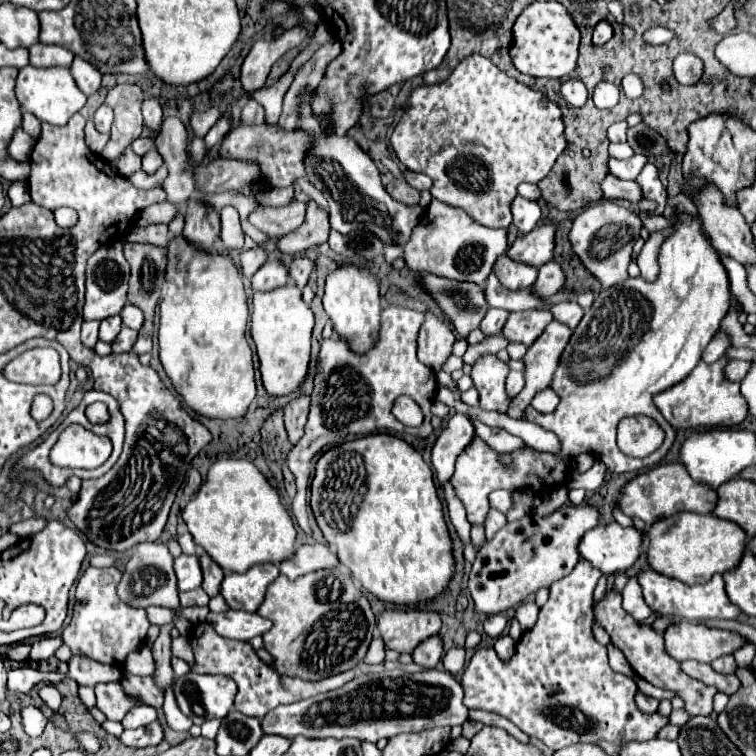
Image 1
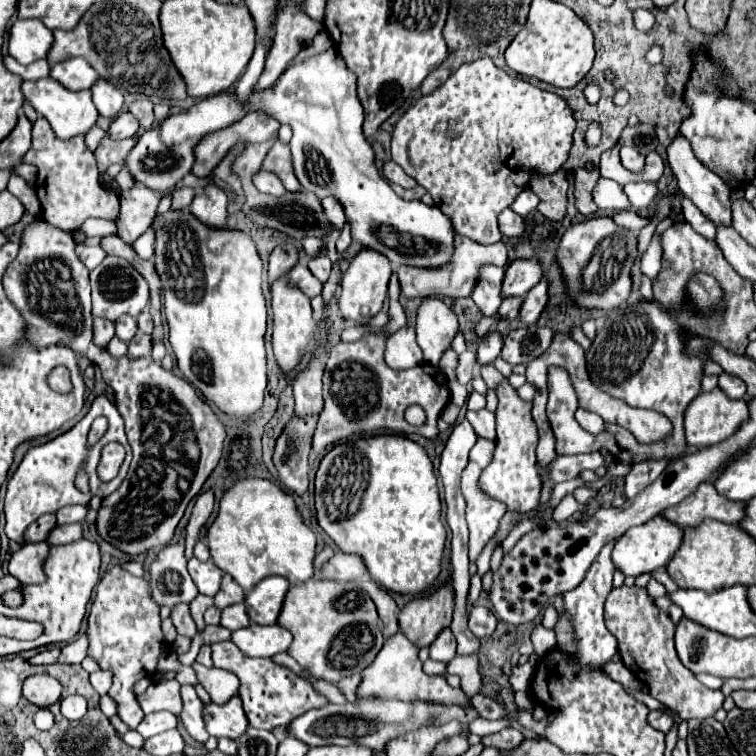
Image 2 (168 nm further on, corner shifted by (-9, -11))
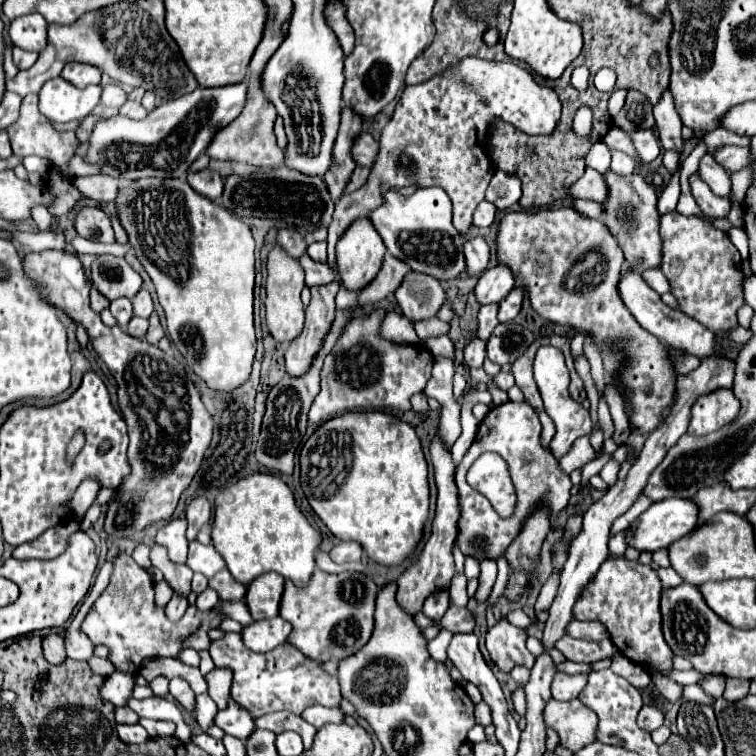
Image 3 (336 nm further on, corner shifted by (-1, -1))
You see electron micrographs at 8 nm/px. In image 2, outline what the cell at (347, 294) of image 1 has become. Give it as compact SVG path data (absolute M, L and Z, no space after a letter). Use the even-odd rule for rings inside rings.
M367 249L367 251L361 251L359 255L355 255L355 259L351 259L351 265L343 273L343 279L341 279L341 293L337 297L341 317L347 321L353 321L357 325L369 325L369 319L375 317L383 307L391 273L393 271L391 271L389 259L383 257L381 253Z

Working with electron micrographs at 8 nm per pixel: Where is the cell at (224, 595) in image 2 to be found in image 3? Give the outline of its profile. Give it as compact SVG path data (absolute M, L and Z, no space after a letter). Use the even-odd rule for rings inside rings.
M223 569L215 577L211 577L209 587L213 587L217 591L221 601L241 601L247 591L247 587L241 585L239 581L235 581L227 569Z

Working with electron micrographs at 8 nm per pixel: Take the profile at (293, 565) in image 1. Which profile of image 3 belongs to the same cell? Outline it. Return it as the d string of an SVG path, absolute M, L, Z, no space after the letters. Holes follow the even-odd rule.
M341 543L341 545L335 545L333 551L331 551L331 559L335 563L347 563L347 561L361 561L361 545L359 543Z

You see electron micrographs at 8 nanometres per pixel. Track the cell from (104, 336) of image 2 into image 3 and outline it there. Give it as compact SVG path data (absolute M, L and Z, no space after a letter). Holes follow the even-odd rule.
M93 287L93 289L91 289L91 309L93 309L95 313L99 313L99 311L105 309L105 307L109 307L107 297L103 297L103 295Z

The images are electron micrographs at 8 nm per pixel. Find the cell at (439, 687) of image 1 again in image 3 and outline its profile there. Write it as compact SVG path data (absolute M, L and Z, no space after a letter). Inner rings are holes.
M313 705L309 709L303 711L301 715L307 723L315 725L317 729L321 729L327 723L341 723L343 721L343 711L339 707L323 707L323 705Z

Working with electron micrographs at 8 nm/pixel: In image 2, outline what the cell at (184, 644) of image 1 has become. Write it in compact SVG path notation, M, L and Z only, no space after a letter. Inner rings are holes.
M197 661L193 663L193 669L197 673L197 679L201 681L201 685L215 703L225 703L229 697L233 697L239 691L239 679L235 679L235 675L229 671L205 667Z

